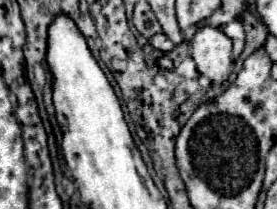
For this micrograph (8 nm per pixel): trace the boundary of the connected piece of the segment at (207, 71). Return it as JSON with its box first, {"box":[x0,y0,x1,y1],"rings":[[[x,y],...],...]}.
{"box":[192,27,232,85],"rings":[[[216,27],[196,31],[192,43],[192,59],[200,75],[206,75],[214,85],[222,85],[232,73],[232,41]]]}

